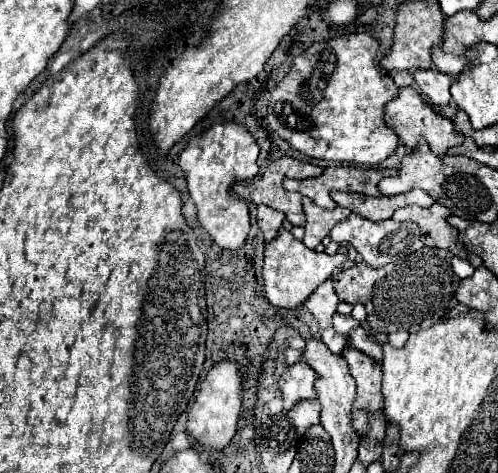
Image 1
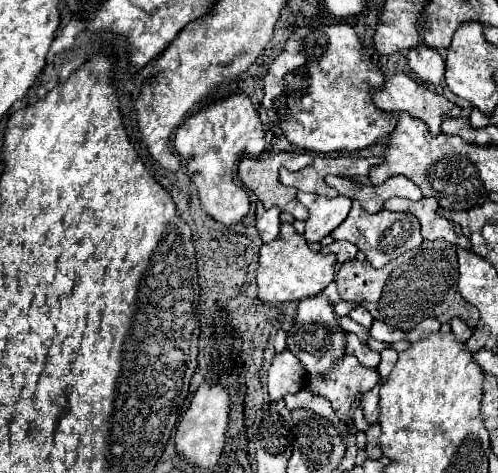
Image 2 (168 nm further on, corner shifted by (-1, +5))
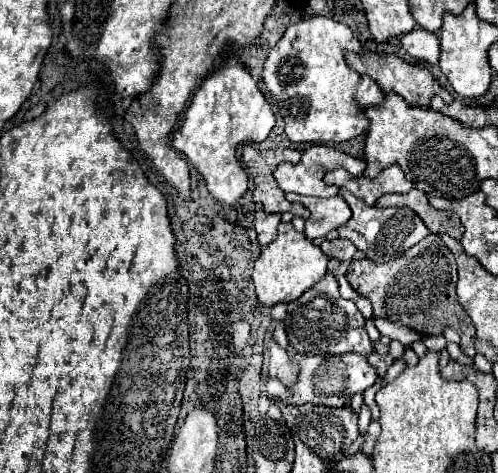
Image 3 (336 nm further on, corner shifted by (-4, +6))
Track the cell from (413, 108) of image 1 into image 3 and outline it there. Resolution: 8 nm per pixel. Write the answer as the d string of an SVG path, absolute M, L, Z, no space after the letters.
M366 51L364 57L360 57L356 53L346 53L346 61L348 61L350 69L354 69L356 73L372 77L384 93L392 91L392 93L398 93L400 97L404 97L404 101L408 101L410 107L418 105L422 109L430 109L430 101L434 95L440 95L446 103L454 101L454 97L444 87L440 87L438 81L434 81L434 77L430 75L430 71L426 67L410 65L406 61L400 61L400 57L396 57L396 55L378 55L378 53Z

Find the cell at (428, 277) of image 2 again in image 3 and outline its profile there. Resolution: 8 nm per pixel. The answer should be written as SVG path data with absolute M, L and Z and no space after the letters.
M436 235L424 237L412 249L408 249L402 257L390 263L374 263L370 259L352 261L346 273L348 283L362 297L370 299L374 307L374 317L382 317L388 321L400 321L402 325L416 329L420 335L440 335L444 329L452 327L460 333L460 349L464 355L474 357L474 341L476 327L468 317L466 309L458 303L456 311L456 259L452 251L444 245L444 241Z

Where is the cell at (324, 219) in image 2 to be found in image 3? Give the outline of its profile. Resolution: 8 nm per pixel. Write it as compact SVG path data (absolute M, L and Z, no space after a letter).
M288 193L286 199L292 203L294 201L302 203L304 207L310 209L310 217L306 219L306 231L304 231L308 239L328 235L330 231L344 225L352 215L348 203L340 195L328 197L328 199L318 199L318 197L304 197L304 195Z

